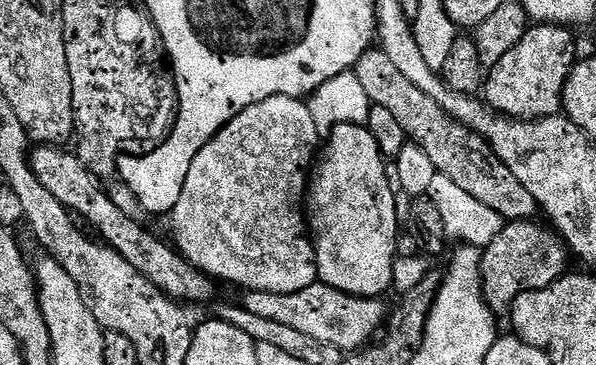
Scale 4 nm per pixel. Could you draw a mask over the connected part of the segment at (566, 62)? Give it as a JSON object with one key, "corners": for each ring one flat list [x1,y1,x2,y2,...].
{"corners":[[534,23,523,34,519,46,488,69,483,99,490,108,511,120,536,122,562,111,563,90,569,71,579,59,574,33,555,24]]}

